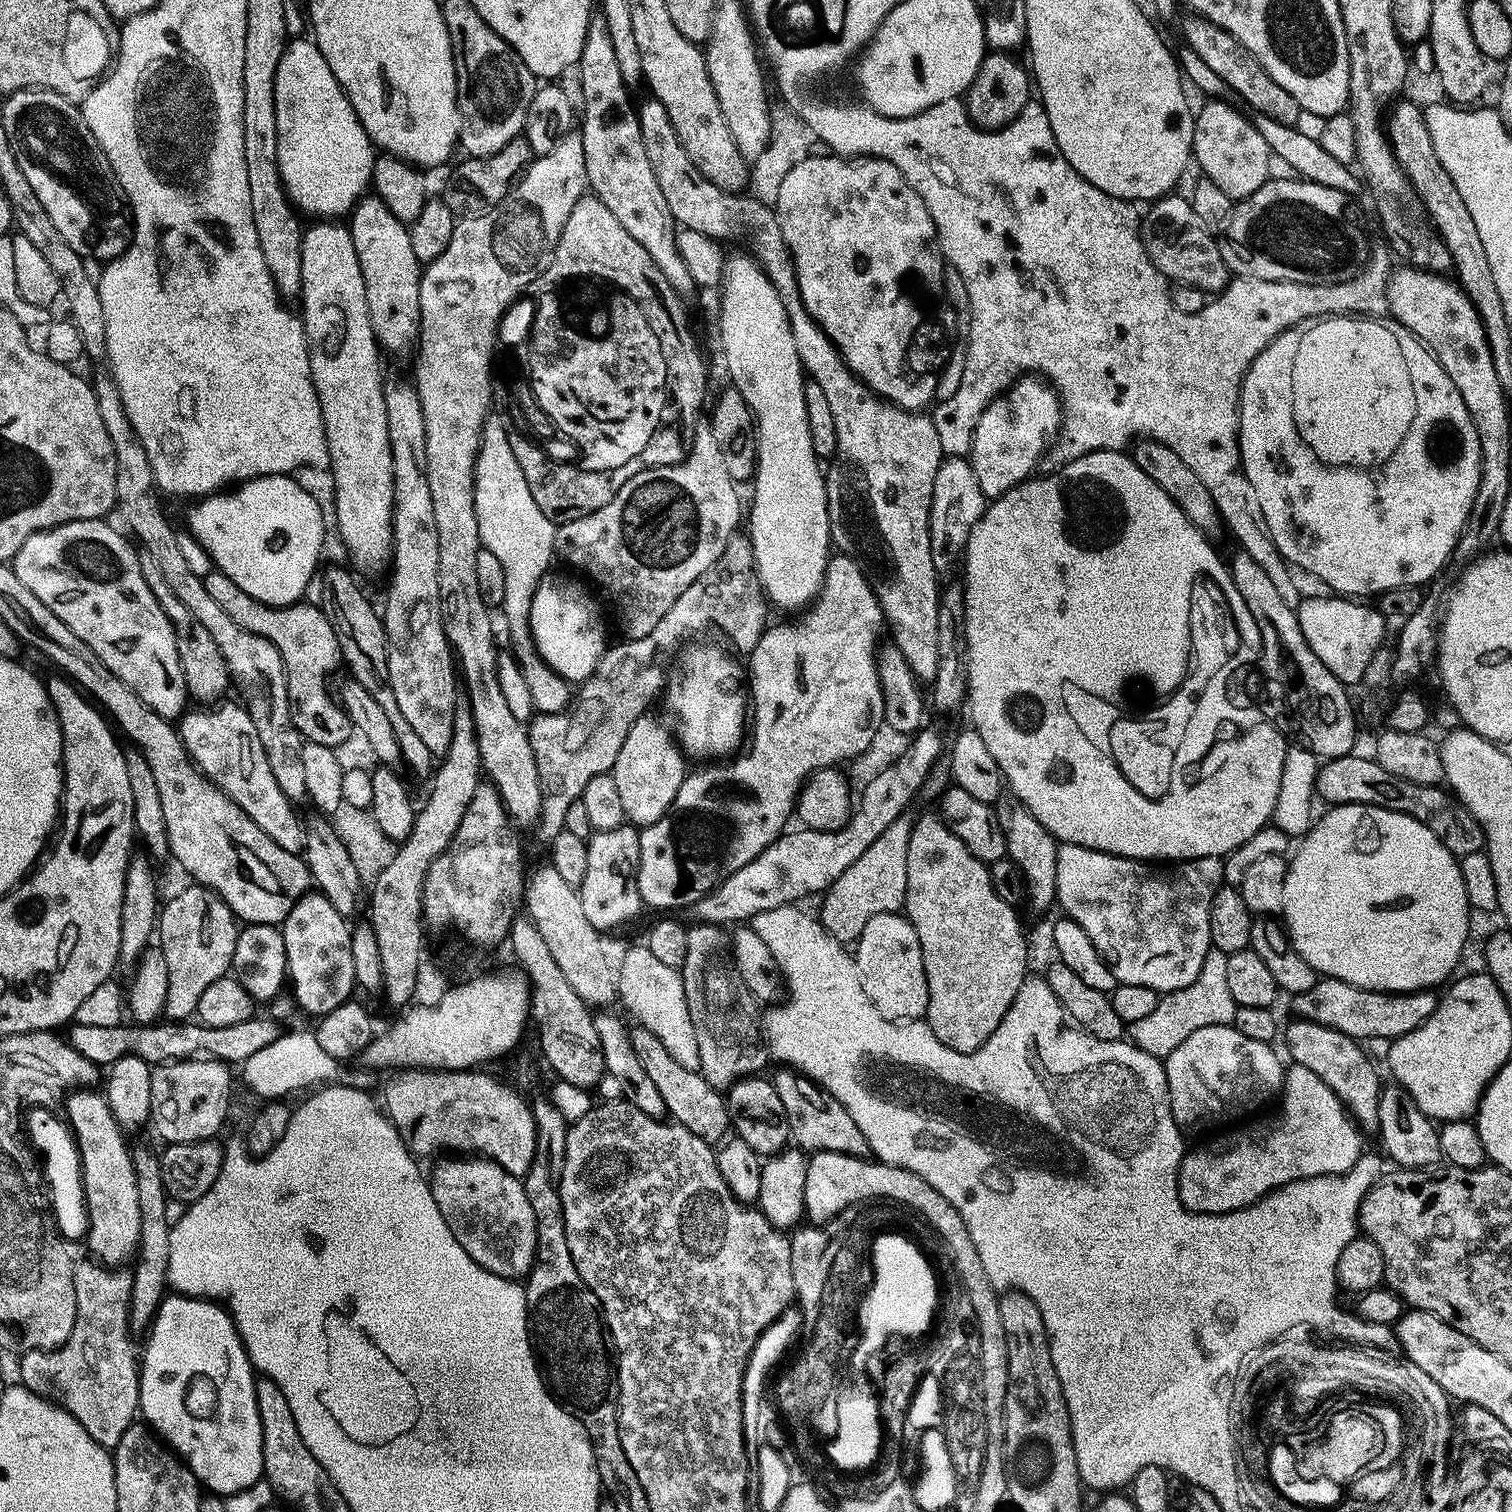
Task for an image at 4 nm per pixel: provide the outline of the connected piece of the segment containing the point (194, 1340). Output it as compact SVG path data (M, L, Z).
M168 1294L161 1302L156 1319L152 1321L147 1333L148 1345L142 1348L142 1363L140 1366L140 1411L149 1428L164 1441L171 1451L175 1452L188 1469L196 1476L209 1493L220 1498L227 1498L234 1494L242 1494L242 1490L250 1490L264 1475L264 1435L262 1434L262 1418L258 1414L258 1398L256 1397L257 1373L252 1367L252 1359L244 1348L244 1339L236 1329L232 1320L232 1313L227 1308L210 1300L194 1300L190 1296Z

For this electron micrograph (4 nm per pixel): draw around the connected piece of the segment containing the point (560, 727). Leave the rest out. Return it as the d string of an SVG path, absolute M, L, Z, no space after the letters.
M540 714L532 720L528 728L528 737L538 766L540 788L544 791L544 805L540 811L538 831L545 842L551 842L558 838L560 832L565 831L566 814L574 802L584 799L586 786L590 786L594 778L611 773L614 763L608 760L608 748L604 748L604 740L608 740L608 728L604 728L604 724L600 724L600 728L576 728L576 720L554 720L551 716Z

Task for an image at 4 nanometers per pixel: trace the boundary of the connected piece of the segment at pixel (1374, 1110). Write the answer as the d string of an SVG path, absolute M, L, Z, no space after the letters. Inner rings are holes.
M1296 1018L1289 1028L1287 1025L1283 1029L1282 1040L1288 1043L1288 1052L1296 1059L1293 1061L1299 1067L1318 1074L1318 1078L1322 1078L1322 1082L1326 1082L1326 1086L1336 1092L1337 1098L1344 1103L1344 1107L1365 1133L1375 1133L1379 1129L1382 1083L1375 1066L1368 1061L1367 1054L1360 1049L1363 1047L1357 1041L1303 1018Z

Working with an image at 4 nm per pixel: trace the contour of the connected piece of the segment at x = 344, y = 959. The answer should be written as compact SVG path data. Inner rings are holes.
M322 894L303 896L294 906L292 913L284 919L282 931L288 959L287 975L290 979L290 990L292 986L297 1006L308 1016L323 1018L334 1014L334 1010L338 1010L338 1006L347 1004L353 999L352 991L357 991L356 967L351 950L353 929L348 928L348 924L349 921L342 914L338 914L336 905L330 903Z

